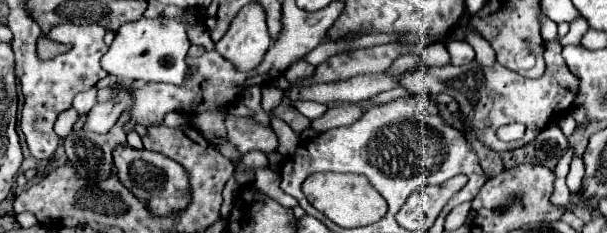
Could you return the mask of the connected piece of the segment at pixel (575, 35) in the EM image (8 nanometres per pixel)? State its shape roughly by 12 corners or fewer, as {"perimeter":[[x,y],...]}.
{"perimeter":[[584,17],[570,23],[568,35],[560,39],[562,47],[580,43],[590,27]]}

